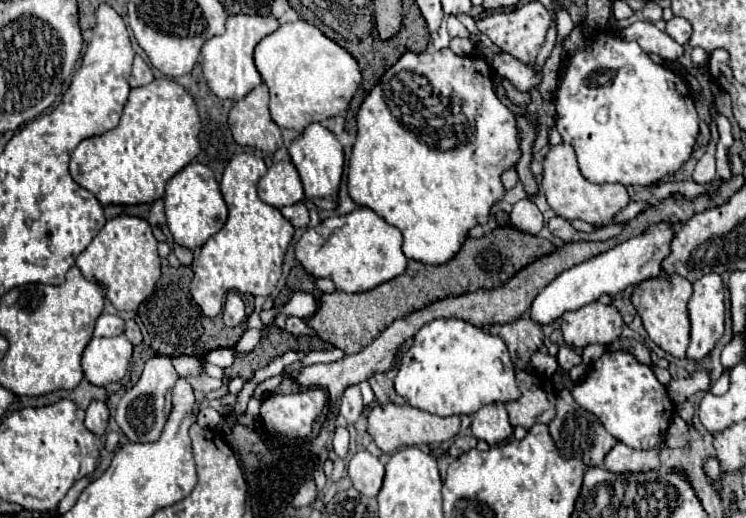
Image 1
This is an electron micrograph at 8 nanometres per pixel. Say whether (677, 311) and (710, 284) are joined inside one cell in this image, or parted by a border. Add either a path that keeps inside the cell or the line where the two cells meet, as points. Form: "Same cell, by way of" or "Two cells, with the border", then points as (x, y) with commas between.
Two cells, with the border (686, 357), (687, 349), (690, 345), (690, 319), (688, 316), (687, 305), (689, 299), (691, 298), (691, 295), (693, 294), (692, 284)

